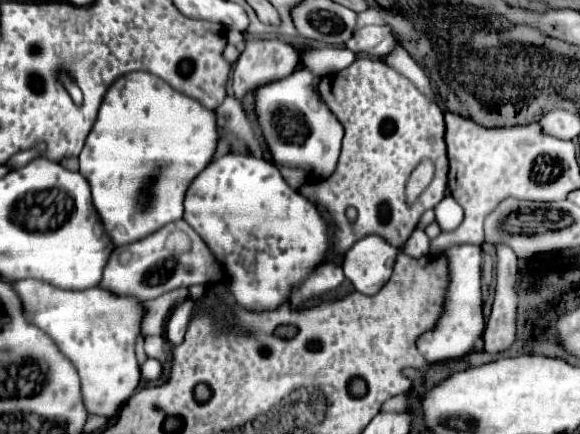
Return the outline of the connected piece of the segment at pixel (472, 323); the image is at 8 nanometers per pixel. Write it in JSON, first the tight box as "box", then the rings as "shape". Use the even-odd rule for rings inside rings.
{"box":[416,245,484,363],"shape":[[[452,245],[444,251],[448,261],[448,287],[444,293],[444,307],[436,321],[434,331],[422,333],[416,343],[420,355],[432,363],[448,357],[462,357],[470,353],[478,339],[484,333],[484,299],[480,291],[480,263],[482,263],[482,249],[476,245]]]}

